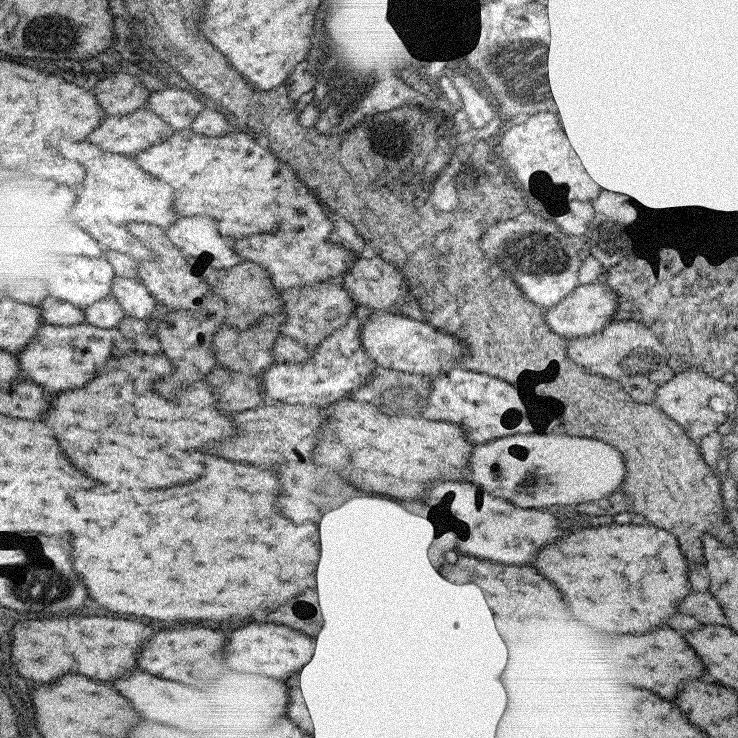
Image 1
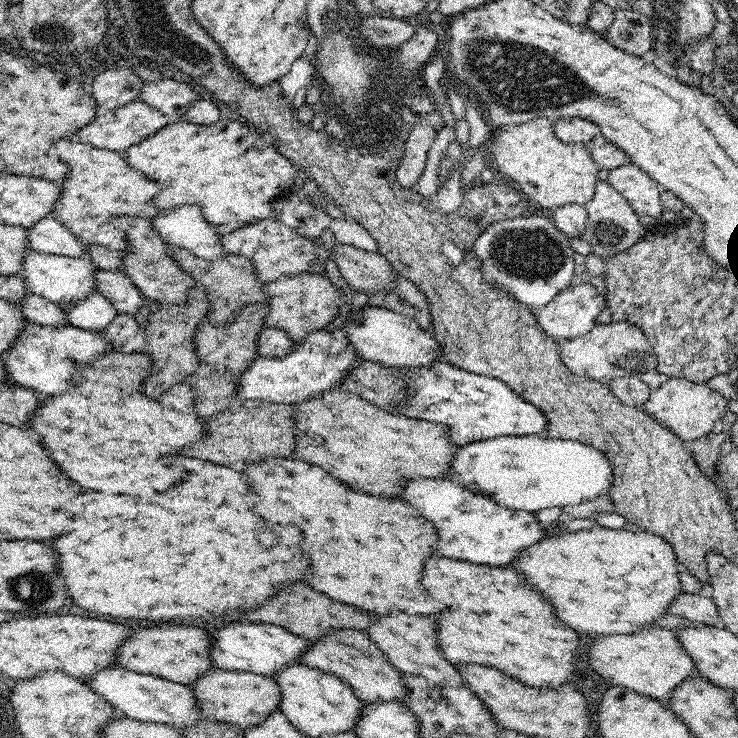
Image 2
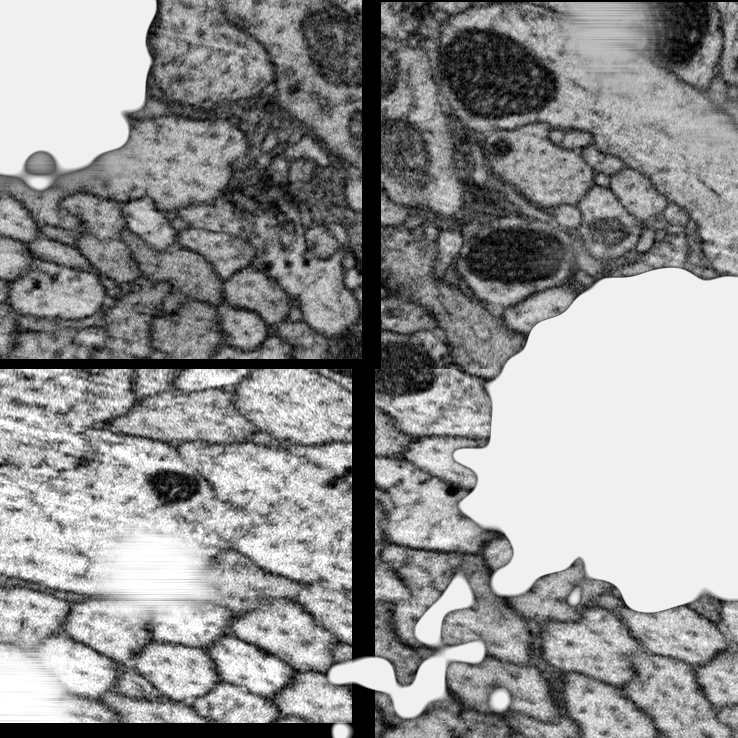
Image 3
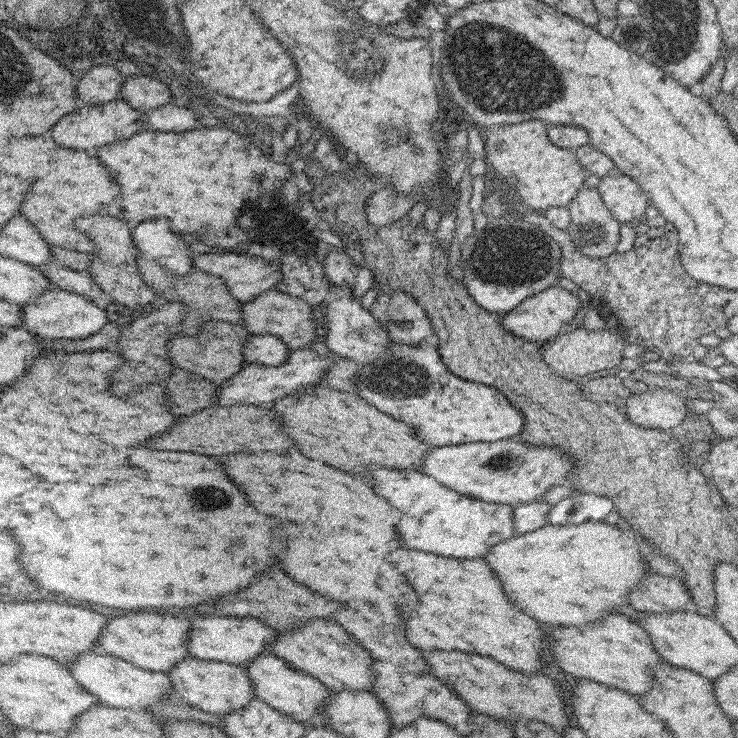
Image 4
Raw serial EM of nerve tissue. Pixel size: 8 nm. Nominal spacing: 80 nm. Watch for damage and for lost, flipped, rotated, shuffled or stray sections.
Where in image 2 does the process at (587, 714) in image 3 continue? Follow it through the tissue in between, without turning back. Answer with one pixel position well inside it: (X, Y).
(644, 730)

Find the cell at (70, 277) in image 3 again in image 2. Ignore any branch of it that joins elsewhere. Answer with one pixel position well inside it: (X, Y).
(96, 313)

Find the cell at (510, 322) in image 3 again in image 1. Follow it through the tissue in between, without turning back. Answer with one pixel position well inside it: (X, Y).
(592, 308)

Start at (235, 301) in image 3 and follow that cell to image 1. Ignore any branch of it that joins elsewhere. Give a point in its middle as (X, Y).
(313, 313)

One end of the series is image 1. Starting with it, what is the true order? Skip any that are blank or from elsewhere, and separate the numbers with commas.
1, 2, 4, 3

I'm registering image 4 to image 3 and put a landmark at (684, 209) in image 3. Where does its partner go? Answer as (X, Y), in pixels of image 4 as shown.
(661, 216)

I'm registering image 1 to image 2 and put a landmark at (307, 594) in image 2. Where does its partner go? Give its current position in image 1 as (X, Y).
(310, 592)

